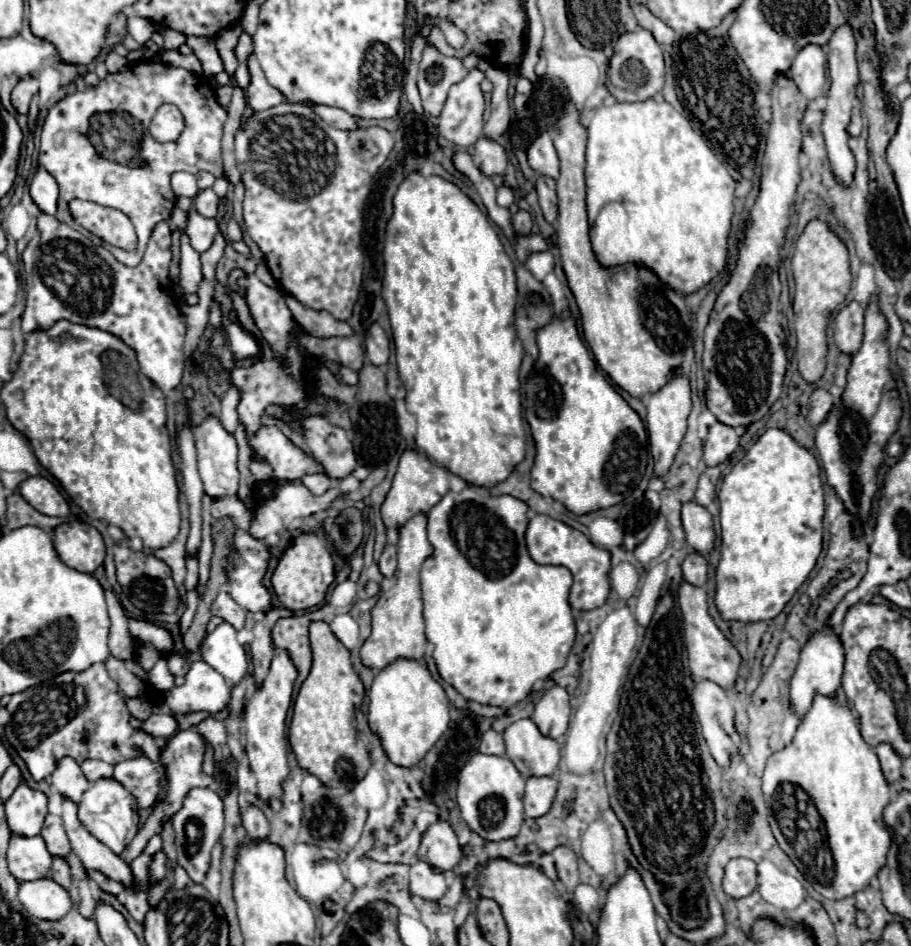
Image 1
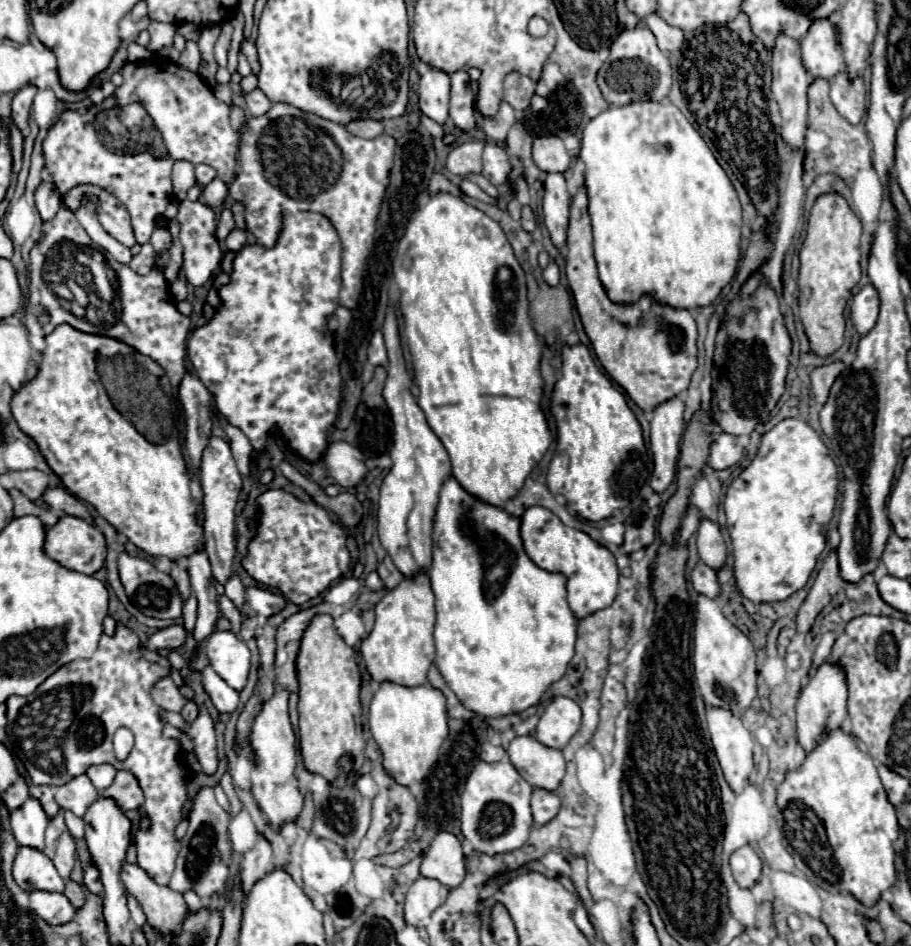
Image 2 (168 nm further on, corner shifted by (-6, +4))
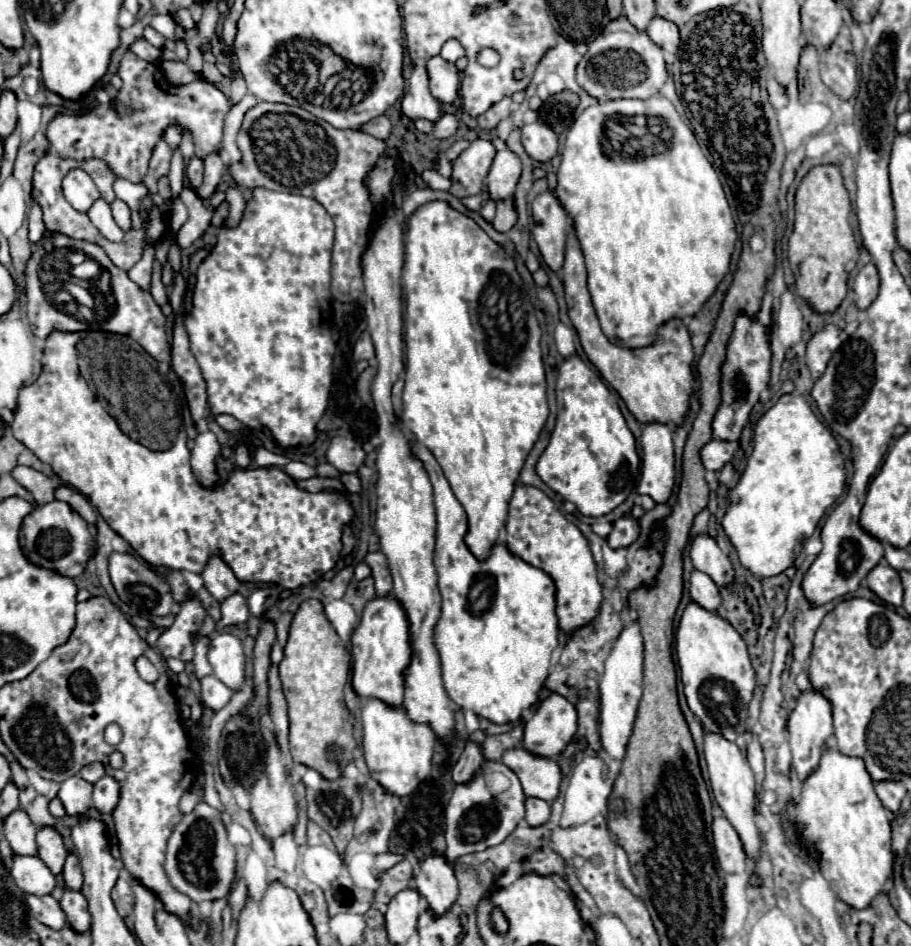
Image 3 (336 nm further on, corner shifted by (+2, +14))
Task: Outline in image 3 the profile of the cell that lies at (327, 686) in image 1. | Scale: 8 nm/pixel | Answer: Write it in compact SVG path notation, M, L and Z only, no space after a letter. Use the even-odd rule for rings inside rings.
M319 600L301 602L289 630L285 658L279 664L283 692L289 704L289 746L295 762L317 770L323 778L335 780L353 760L355 740L347 722L343 686L349 678L351 656L341 644L333 626L323 614Z

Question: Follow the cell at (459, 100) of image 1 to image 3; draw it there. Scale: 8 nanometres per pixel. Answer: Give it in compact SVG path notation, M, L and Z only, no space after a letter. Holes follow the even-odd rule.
M435 56L427 62L427 72L431 74L431 94L441 104L455 104L461 86L455 64L443 60L441 56Z

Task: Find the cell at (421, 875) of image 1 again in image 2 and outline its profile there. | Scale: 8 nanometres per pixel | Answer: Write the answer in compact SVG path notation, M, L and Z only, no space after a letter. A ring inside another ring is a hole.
M419 878L407 892L403 918L411 926L423 926L425 918L431 916L435 908L447 898L447 890L431 878Z

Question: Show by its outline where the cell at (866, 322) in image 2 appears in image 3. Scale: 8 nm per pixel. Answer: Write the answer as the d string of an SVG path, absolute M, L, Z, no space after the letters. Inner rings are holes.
M871 262L867 266L863 266L861 272L857 274L853 290L855 290L855 296L857 296L855 306L859 310L869 308L871 302L875 300L877 292L879 292L879 276L877 276L877 270L875 270L875 266Z

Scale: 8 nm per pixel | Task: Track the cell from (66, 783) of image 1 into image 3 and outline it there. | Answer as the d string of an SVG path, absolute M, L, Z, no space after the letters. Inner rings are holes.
M71 776L65 782L61 782L57 796L61 798L69 816L79 816L85 814L91 806L91 792L93 784L89 784L81 776Z

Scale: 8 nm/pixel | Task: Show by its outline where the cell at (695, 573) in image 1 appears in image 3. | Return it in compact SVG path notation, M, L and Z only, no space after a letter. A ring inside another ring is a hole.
M701 570L691 572L691 598L699 602L701 606L707 606L707 610L717 610L721 604L719 588L717 584Z

